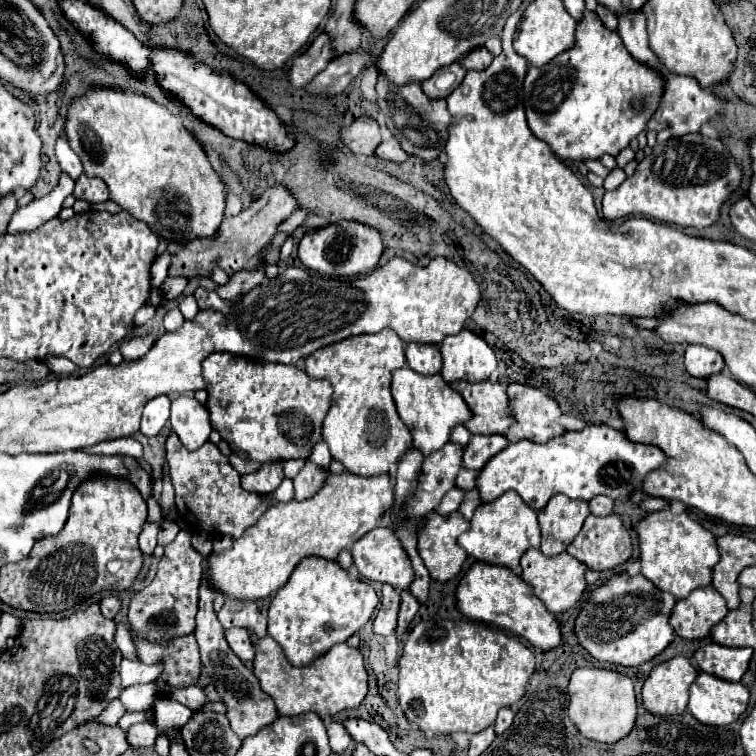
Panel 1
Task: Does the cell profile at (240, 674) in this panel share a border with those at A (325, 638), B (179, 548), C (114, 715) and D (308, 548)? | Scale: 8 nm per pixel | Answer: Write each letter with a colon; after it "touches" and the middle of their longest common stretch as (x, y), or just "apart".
A: apart
B: touches (197, 606)
C: apart
D: touches (210, 585)

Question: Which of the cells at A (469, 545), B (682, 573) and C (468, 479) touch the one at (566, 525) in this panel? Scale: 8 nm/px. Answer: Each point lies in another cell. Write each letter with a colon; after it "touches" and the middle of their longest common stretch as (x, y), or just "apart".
A: touches (539, 530)
B: apart
C: apart

